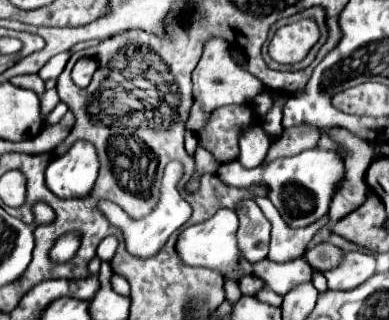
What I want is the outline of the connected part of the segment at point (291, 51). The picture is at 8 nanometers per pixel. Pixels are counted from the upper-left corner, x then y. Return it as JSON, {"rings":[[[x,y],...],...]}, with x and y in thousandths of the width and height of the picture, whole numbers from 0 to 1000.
{"rings":[[[776,59],[720,84],[694,128],[694,172],[715,197],[761,197],[787,178],[797,147],[817,128],[823,97],[802,59]]]}

